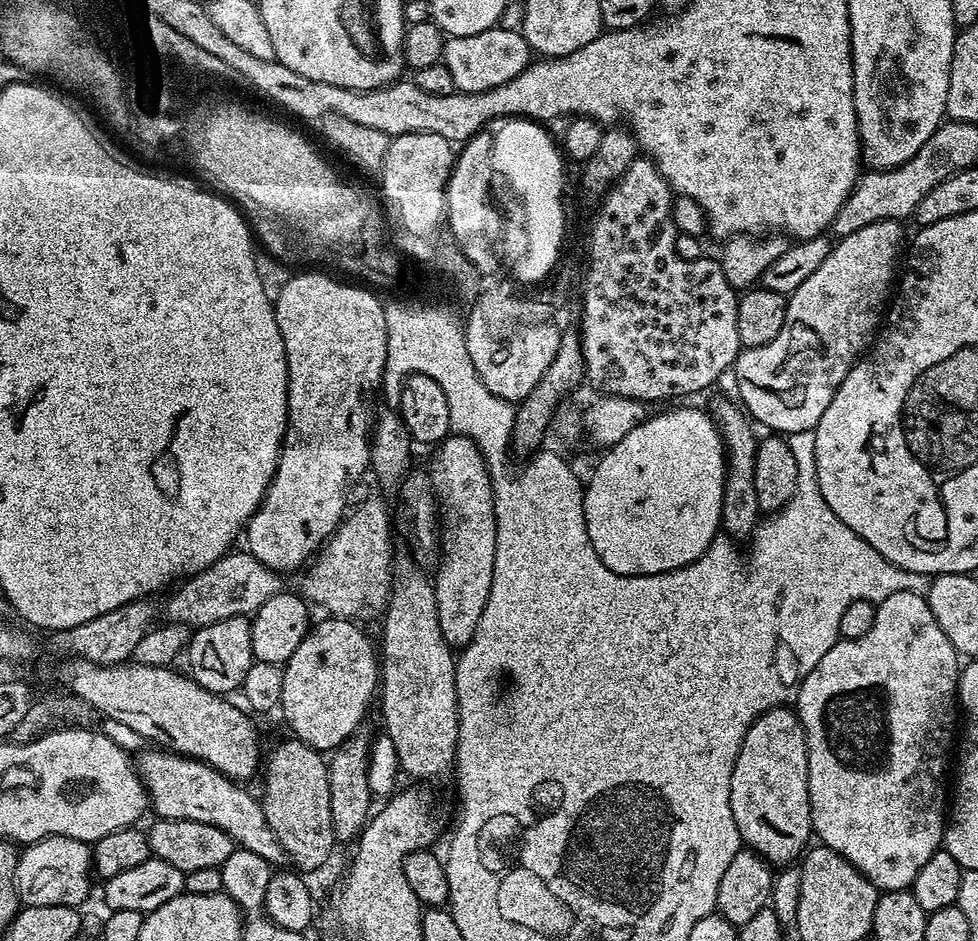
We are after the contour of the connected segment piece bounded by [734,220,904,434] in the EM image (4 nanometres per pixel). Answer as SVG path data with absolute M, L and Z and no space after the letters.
M879 220L843 237L840 245L829 251L826 262L822 262L822 266L818 266L818 270L814 270L814 274L810 274L810 278L806 278L806 282L802 282L802 286L788 297L786 322L782 322L778 338L774 338L774 342L766 342L766 346L741 347L734 365L736 392L740 395L738 400L744 412L757 425L765 424L776 434L812 432L822 414L826 414L826 406L830 406L830 398L834 398L838 386L842 386L842 378L850 374L856 361L878 335L898 276L896 259L900 256L900 243L904 240L904 232L900 228L903 227L899 220Z

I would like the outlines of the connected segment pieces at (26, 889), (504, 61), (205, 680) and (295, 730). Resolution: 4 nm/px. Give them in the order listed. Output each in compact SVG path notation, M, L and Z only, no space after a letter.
M47 836L27 845L18 858L16 889L24 906L83 905L94 881L92 850L81 840L65 836Z
M505 26L484 30L480 34L452 36L445 39L442 63L450 71L457 91L482 93L517 77L532 60L532 51L523 33Z
M235 616L222 622L214 622L205 628L195 629L191 633L186 649L188 668L193 680L206 690L217 694L232 694L243 685L246 670L253 664L252 647L250 646L250 630L252 625L249 617Z
M324 618L320 625L313 627L302 638L302 646L290 654L287 664L283 665L282 698L279 711L284 712L288 724L292 727L291 735L308 744L321 754L331 753L348 740L356 731L356 726L363 720L368 710L368 703L373 703L378 692L378 652L364 637L359 623L339 618Z

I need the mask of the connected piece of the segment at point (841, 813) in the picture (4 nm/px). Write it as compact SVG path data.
M895 592L890 598L876 604L874 626L862 638L837 640L822 657L822 662L806 674L795 693L794 711L802 722L802 730L806 734L806 750L808 751L808 785L810 786L810 810L812 811L812 831L821 845L834 850L846 862L850 862L877 890L885 892L903 892L911 889L914 878L918 878L918 870L930 862L935 852L941 851L944 842L944 826L946 823L946 792L940 785L940 779L948 768L948 751L952 748L952 731L956 728L956 712L958 716L958 685L960 683L961 657L950 646L950 638L942 634L942 626L934 619L934 610L930 610L927 599L918 592Z

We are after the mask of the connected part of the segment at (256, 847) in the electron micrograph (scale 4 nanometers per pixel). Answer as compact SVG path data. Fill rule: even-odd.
M152 750L156 752L144 752L140 756L140 764L138 760L138 775L140 780L144 784L144 790L148 794L148 803L150 805L151 811L156 811L155 815L161 820L189 820L190 822L206 822L210 826L218 826L218 830L226 830L226 834L230 834L232 841L237 844L237 846L246 849L247 851L254 851L255 854L260 854L262 858L266 860L272 866L277 864L279 860L283 861L285 859L284 851L279 842L276 841L276 835L274 830L270 830L270 822L266 822L266 814L264 813L264 805L259 799L256 800L247 792L247 787L241 786L237 781L231 780L229 776L224 776L220 773L217 768L211 768L208 764L204 763L203 760L194 760L190 756L182 756L171 750Z

